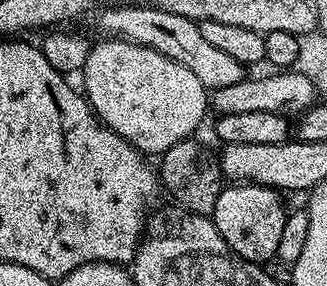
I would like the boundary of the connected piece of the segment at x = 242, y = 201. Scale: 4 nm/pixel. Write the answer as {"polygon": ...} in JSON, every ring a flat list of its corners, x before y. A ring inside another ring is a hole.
{"polygon":[[253,182,224,185,221,196,217,196,213,221,225,244,229,244,237,256,260,264,275,257,289,213,288,207,283,207,279,198,282,198,280,191,271,186,258,186]]}

